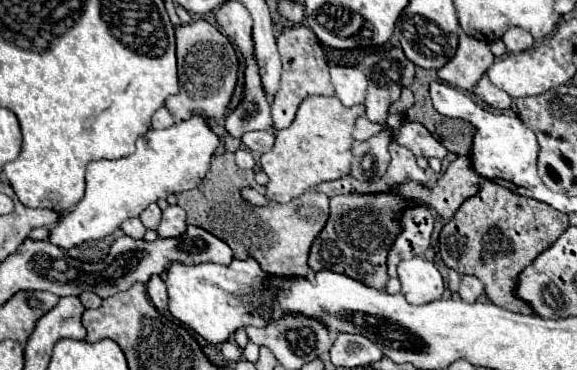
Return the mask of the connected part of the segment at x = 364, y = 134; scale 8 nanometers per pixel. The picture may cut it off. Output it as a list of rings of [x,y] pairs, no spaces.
[[[359,118],[357,124],[355,124],[353,138],[355,140],[369,140],[369,138],[373,138],[375,134],[379,134],[383,130],[387,130],[391,134],[391,138],[393,138],[393,128],[389,124],[375,124],[375,122],[369,122],[367,118]]]

